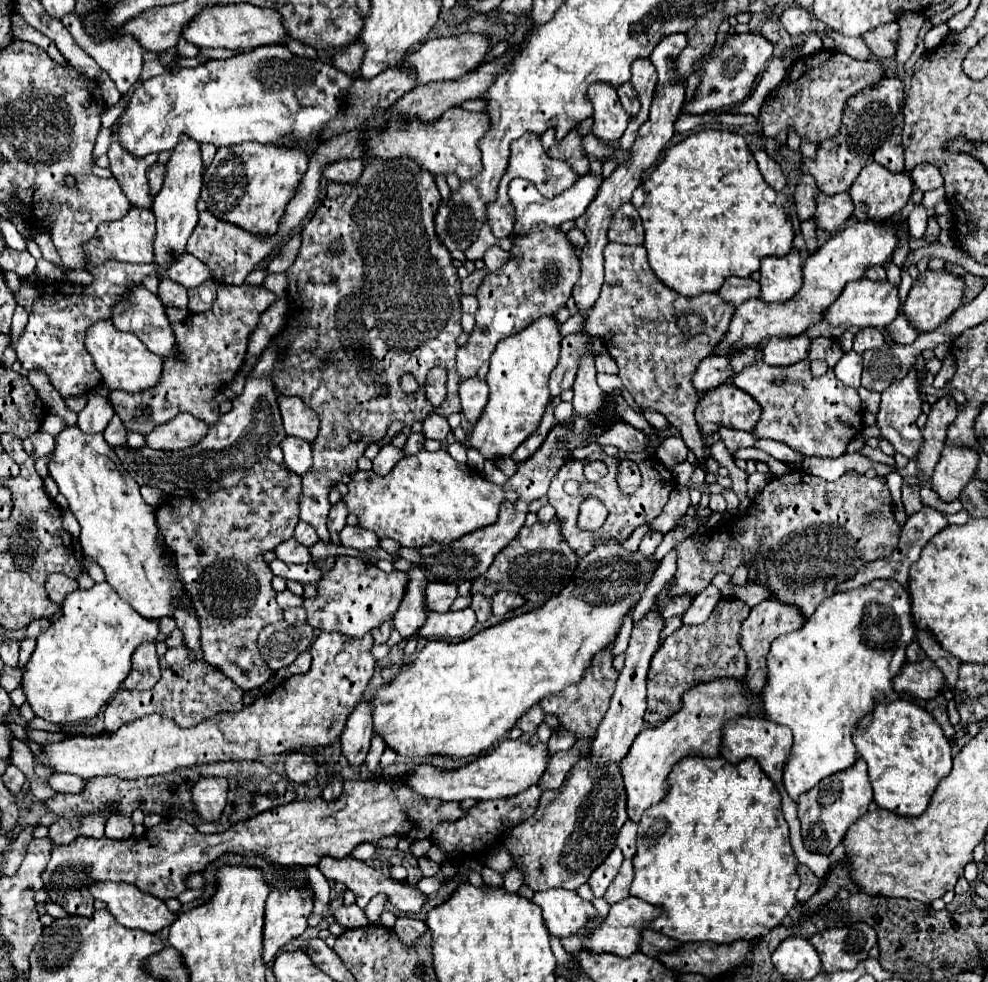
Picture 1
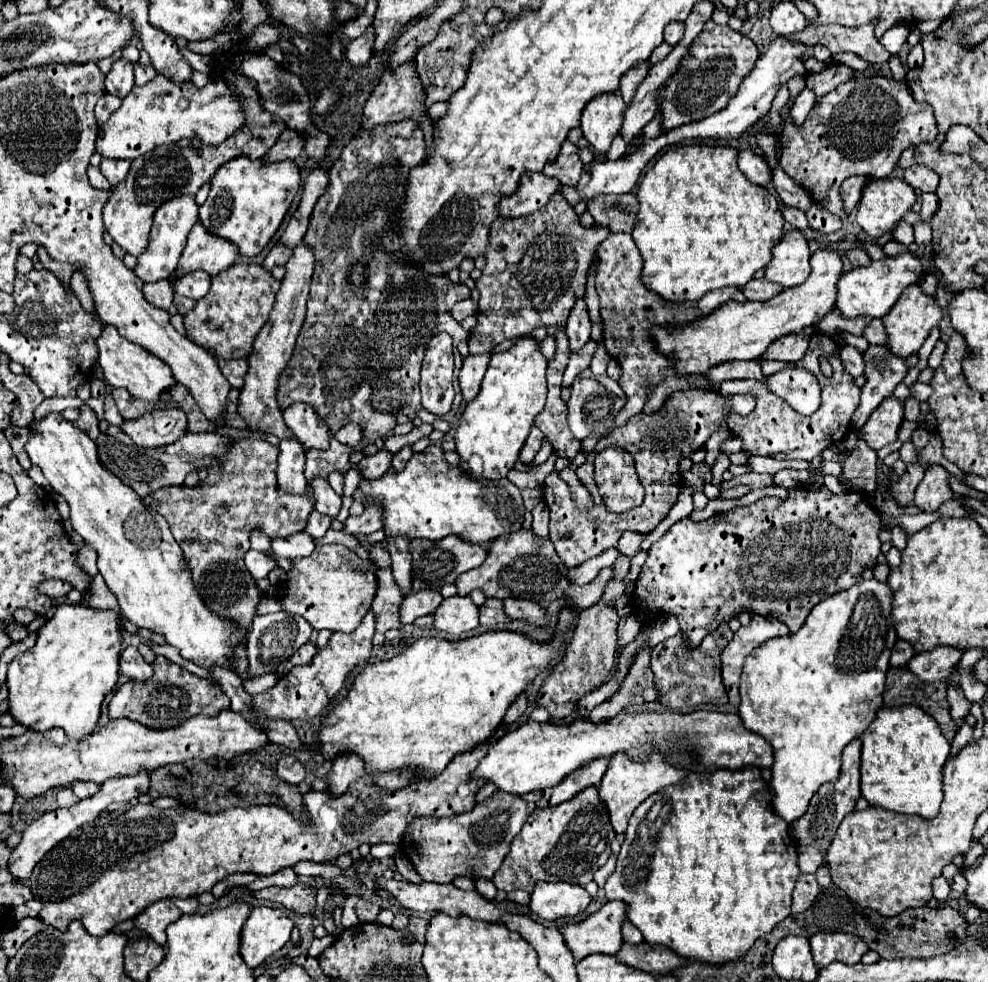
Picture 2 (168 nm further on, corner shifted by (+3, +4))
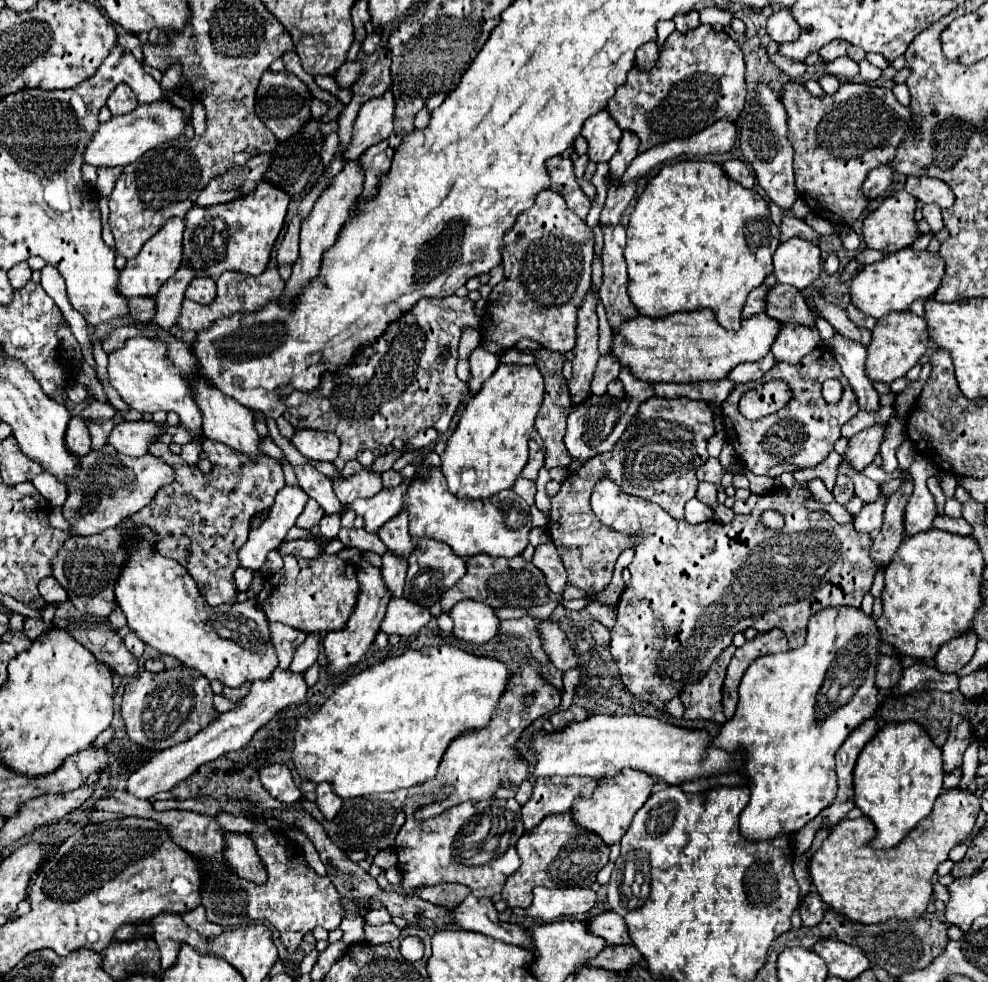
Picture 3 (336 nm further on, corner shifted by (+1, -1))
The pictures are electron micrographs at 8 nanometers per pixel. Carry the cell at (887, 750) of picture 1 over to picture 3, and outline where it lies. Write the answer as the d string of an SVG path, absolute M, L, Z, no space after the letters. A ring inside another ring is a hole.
M884 723L870 739L870 743L862 749L854 767L856 807L860 807L862 813L872 819L878 831L872 841L872 847L896 847L912 829L916 829L916 825L932 813L934 801L942 791L942 777L944 767L940 763L940 747L932 743L930 735L924 731L924 727L920 727L920 723Z

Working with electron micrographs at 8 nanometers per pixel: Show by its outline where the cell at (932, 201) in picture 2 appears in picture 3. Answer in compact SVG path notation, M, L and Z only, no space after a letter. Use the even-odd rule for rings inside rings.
M924 205L922 215L924 215L924 221L930 225L930 231L934 235L942 231L944 223L942 223L942 215L940 215L940 207L936 207L936 205Z

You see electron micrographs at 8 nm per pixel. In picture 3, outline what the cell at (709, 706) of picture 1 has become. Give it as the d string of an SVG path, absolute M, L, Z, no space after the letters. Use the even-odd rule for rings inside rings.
M624 769L610 779L600 779L598 789L590 797L578 797L572 805L574 819L580 827L598 833L606 845L620 843L622 835L628 831L636 811L648 801L654 789L654 779L638 770Z

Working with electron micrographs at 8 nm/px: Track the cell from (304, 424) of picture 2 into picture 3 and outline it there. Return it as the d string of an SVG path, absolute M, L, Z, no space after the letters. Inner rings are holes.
M312 429L296 431L292 443L304 457L316 461L334 461L338 457L338 447L340 447L340 439L336 435Z

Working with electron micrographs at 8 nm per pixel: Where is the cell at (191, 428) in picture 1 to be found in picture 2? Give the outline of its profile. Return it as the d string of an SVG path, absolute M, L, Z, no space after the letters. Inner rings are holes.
M176 408L152 410L142 418L124 420L120 430L128 434L136 446L158 448L176 442L186 432L186 414Z

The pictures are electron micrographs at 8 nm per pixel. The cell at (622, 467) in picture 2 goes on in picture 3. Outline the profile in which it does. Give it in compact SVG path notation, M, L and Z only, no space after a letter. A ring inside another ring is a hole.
M608 475L596 481L592 491L592 511L596 517L616 531L626 535L642 533L644 537L634 545L636 557L628 567L632 579L618 601L616 625L610 631L610 653L618 663L624 685L626 681L634 681L634 685L628 685L632 695L664 709L664 703L676 697L684 685L698 681L710 669L722 649L732 643L734 633L748 627L754 627L760 633L778 627L786 633L790 649L798 649L804 645L806 623L816 611L830 605L860 607L876 573L876 563L872 563L870 557L872 537L856 531L854 523L836 523L826 511L806 511L804 495L804 487L794 487L786 493L768 493L762 495L752 513L736 515L726 525L718 521L692 525L686 519L672 519L652 501L620 491L620 485L612 483ZM766 509L780 511L786 525L778 531L766 529L760 523L760 513Z

